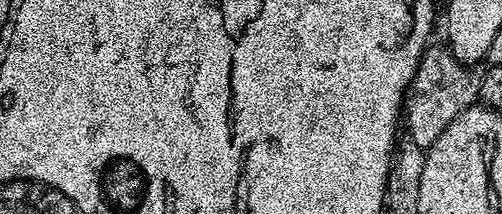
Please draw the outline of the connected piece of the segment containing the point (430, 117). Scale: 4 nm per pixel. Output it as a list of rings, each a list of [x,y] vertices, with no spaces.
[[[447,46],[425,47],[424,56],[420,58],[402,108],[406,131],[414,139],[415,145],[423,149],[432,147],[434,141],[438,141],[438,137],[442,135],[442,129],[446,129],[446,125],[450,125],[450,121],[454,121],[458,113],[462,113],[479,100],[480,77],[479,70],[458,62]]]

